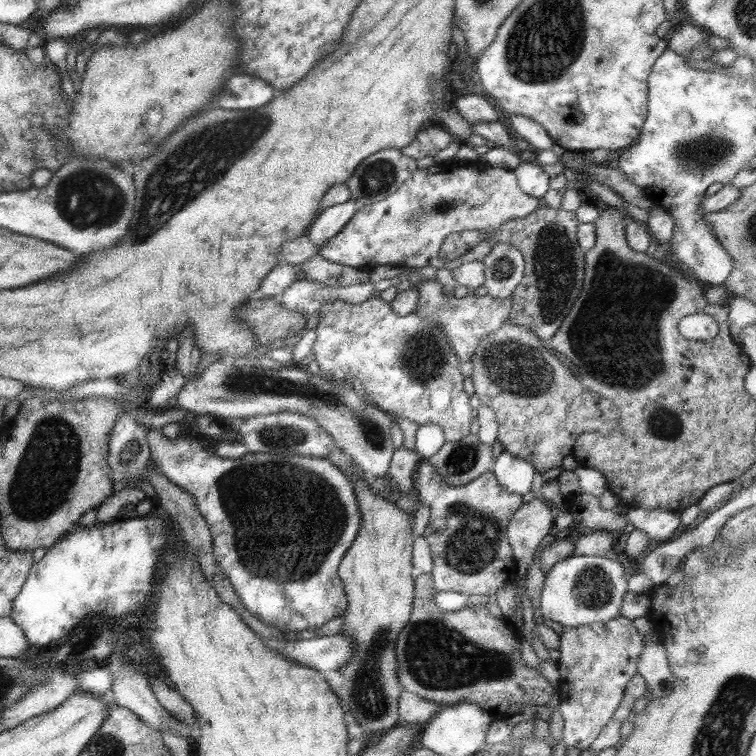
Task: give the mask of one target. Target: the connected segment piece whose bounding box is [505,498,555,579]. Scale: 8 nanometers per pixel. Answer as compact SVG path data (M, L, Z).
M534 498L523 503L505 529L505 538L516 562L516 578L526 576L528 565L532 562L539 541L553 531L554 511L542 498Z

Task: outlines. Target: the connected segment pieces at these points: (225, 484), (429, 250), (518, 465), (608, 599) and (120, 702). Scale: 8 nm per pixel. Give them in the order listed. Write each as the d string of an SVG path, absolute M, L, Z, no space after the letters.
M147 430L145 438L147 446L150 448L150 459L155 465L155 472L161 474L161 476L167 478L175 486L178 486L194 498L196 509L208 524L208 530L213 540L210 550L211 554L247 612L250 612L263 624L272 626L292 636L296 636L301 630L314 630L323 626L328 620L342 616L346 607L346 596L344 595L341 581L337 576L337 565L349 546L351 546L351 543L353 543L353 539L357 537L361 515L356 503L354 484L331 462L325 461L325 459L299 457L296 455L271 455L249 452L243 457L230 460L210 454L210 450L206 450L194 438L188 439L179 435L174 440L169 441L162 436L160 430Z
M487 165L449 170L440 166L416 168L395 192L355 209L347 224L318 250L318 254L329 262L365 271L377 266L434 266L451 270L461 263L481 261L491 246L488 241L482 241L463 256L444 263L438 259L438 250L448 234L476 230L492 235L504 222L523 218L541 204L540 199L527 196L518 187L512 170Z
M505 451L494 458L490 472L505 492L519 495L531 490L535 474L531 464Z
M599 555L579 556L556 562L545 574L540 592L539 614L564 628L577 628L591 622L607 622L620 616L620 606L627 591L628 575L621 563Z
M111 653L111 658L101 663L101 665L107 669L107 672L113 676L113 683L111 683L110 689L103 695L103 698L109 702L113 702L117 706L126 708L132 713L135 713L149 728L160 731L162 728L168 728L172 734L182 736L191 741L191 729L193 726L176 721L157 701L153 696L149 686L149 680L145 680L145 676L141 673L131 672L127 668L127 664L115 654Z

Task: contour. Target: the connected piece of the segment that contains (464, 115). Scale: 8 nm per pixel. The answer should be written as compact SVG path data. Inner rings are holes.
M463 92L459 99L452 100L452 102L459 116L471 126L478 122L495 122L497 120L494 104L489 98L483 98L483 95Z

